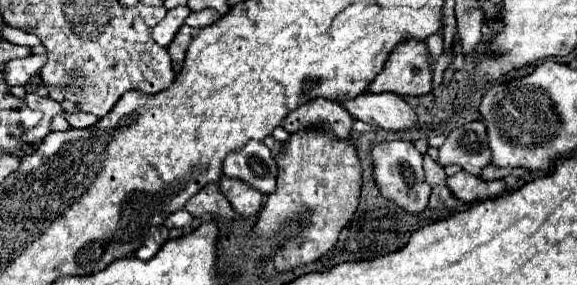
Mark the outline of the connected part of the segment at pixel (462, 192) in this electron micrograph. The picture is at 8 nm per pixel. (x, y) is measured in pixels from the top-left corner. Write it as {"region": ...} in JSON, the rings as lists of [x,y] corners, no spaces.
{"region":[[[458,171],[456,175],[448,177],[450,191],[464,203],[476,203],[484,199],[496,199],[506,191],[504,181],[482,181],[466,171]]]}

